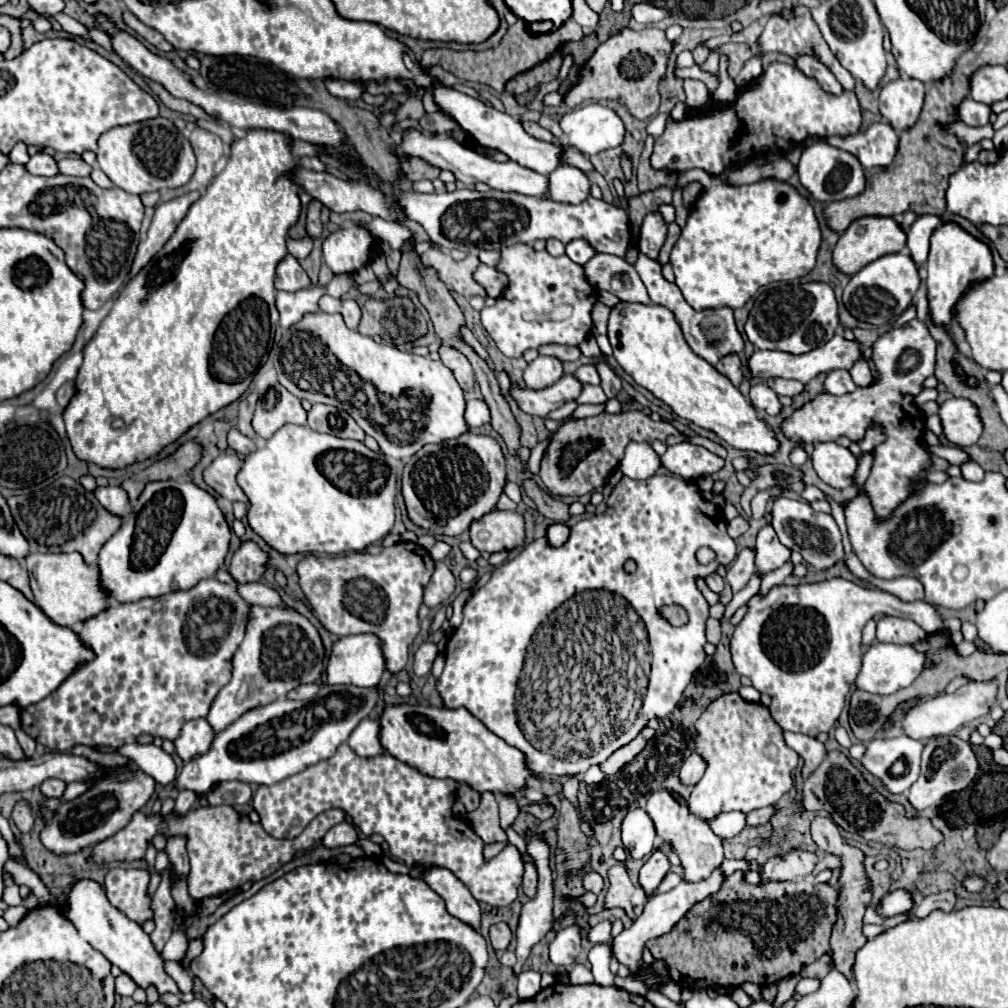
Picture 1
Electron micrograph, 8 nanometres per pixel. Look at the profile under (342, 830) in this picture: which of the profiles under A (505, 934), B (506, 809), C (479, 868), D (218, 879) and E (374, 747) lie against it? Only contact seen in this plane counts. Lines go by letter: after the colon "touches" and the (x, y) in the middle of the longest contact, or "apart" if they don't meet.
A: apart
B: apart
C: touches (355, 826)
D: touches (332, 827)
E: apart

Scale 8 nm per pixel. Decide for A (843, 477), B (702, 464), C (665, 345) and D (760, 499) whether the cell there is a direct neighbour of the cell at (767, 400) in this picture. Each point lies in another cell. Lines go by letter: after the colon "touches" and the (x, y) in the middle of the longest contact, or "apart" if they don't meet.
A: apart
B: apart
C: touches (754, 407)
D: apart

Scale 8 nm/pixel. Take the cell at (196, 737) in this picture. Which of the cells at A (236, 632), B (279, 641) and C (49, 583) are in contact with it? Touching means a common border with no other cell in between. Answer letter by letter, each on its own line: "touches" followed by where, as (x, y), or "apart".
A: touches (185, 722)
B: touches (210, 725)
C: apart

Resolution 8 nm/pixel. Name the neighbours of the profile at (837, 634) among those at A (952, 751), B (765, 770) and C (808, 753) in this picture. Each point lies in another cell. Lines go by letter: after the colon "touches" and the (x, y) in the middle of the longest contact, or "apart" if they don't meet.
A: apart
B: touches (774, 720)
C: touches (799, 733)

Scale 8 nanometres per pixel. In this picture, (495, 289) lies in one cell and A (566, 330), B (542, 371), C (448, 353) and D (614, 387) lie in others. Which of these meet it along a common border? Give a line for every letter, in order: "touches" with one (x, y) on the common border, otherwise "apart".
A: touches (506, 278)
B: apart
C: apart
D: apart

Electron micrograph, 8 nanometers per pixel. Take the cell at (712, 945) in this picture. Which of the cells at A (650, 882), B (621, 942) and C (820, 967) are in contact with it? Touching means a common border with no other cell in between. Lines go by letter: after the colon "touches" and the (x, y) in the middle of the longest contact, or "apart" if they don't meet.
A: apart
B: touches (685, 913)
C: touches (816, 959)

